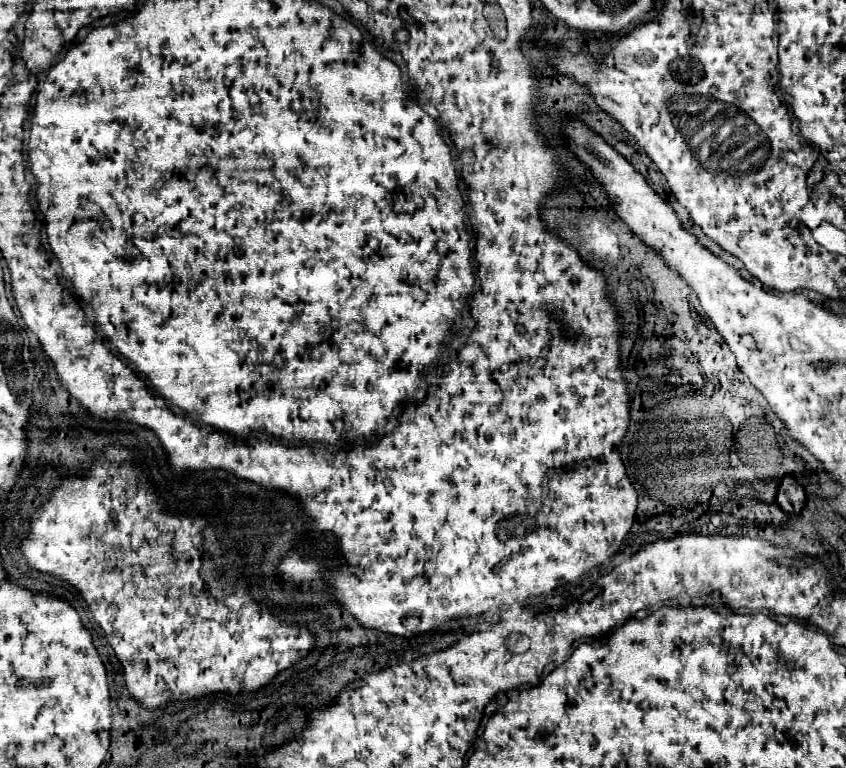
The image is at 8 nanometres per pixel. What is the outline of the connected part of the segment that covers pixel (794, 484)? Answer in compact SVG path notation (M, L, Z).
M785 476L777 494L777 504L787 514L799 514L805 506L805 490L799 486L799 482L793 476Z

